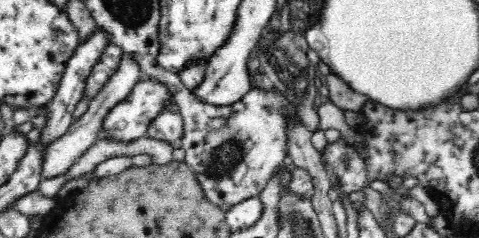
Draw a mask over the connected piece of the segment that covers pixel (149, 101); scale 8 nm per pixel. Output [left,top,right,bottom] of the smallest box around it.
[103,77,175,141]

